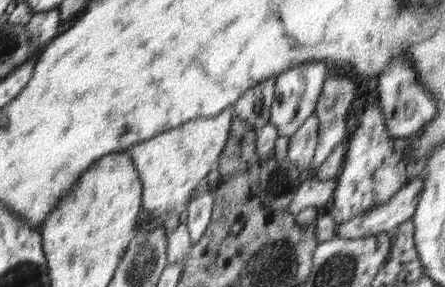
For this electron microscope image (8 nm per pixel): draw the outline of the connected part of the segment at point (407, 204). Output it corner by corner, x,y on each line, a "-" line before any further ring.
421,178
408,181
391,200
382,203
382,206
338,224
337,236
354,240
381,232
392,232
396,226
414,216
423,184

